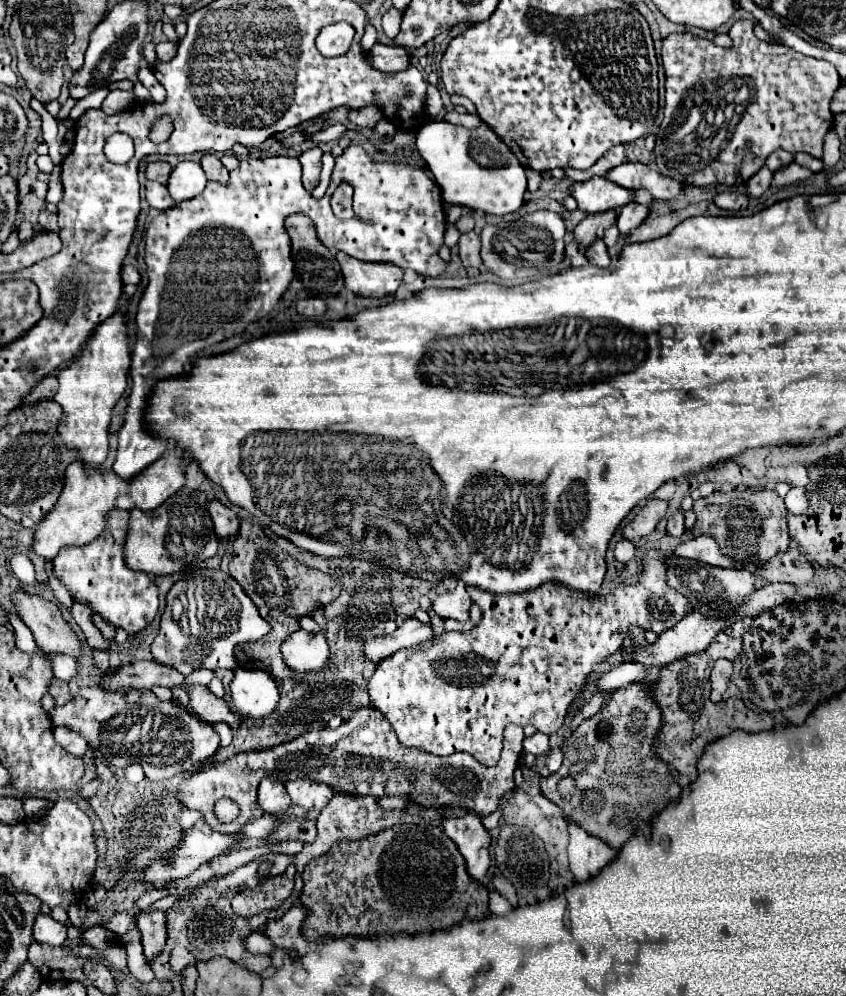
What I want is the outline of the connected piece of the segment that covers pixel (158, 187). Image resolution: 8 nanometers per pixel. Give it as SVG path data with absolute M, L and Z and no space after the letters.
M147 182L145 184L145 198L149 202L151 208L157 208L157 210L169 210L175 206L175 200L171 198L167 186L159 184L159 182Z

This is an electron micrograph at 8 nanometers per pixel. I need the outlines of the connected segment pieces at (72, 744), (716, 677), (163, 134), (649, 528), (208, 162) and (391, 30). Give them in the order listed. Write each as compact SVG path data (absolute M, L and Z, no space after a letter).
M67 726L55 728L53 736L61 738L61 746L69 746L69 752L87 752L87 742Z
M717 660L713 670L711 670L711 700L719 702L723 692L727 690L730 683L731 672L733 672L733 664L729 660Z
M161 116L161 118L157 118L155 122L153 122L153 126L151 126L151 132L149 132L149 138L153 140L153 142L165 142L169 136L171 136L171 132L173 132L173 120L169 118L169 116Z
M649 498L645 502L645 506L637 512L637 516L629 522L629 526L627 526L627 530L625 530L623 536L627 540L649 536L655 530L655 526L659 524L659 520L665 516L665 510L667 510L667 502L657 500L657 498Z
M205 154L205 156L201 158L201 166L203 166L203 170L205 170L205 174L207 174L209 180L227 184L229 172L227 172L227 168L221 164L221 160L219 160L215 154Z
M391 8L389 12L383 14L383 30L389 38L395 38L399 34L399 26L401 26L401 18L403 14L397 12L395 8Z

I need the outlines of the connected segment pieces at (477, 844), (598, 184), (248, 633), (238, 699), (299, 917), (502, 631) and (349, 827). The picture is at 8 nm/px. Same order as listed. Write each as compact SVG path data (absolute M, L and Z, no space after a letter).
M467 814L463 818L443 819L444 832L457 844L459 852L467 862L467 872L471 878L481 880L491 864L489 844L491 836L481 824L477 814Z
M591 178L587 182L573 182L569 194L577 200L579 210L587 214L623 208L627 202L633 202L633 196L627 188L617 186L615 182L607 178Z
M197 570L193 576L177 580L169 590L161 630L151 644L151 654L155 662L171 666L183 676L199 668L235 670L235 644L259 640L269 632L271 624L259 616L239 582L223 570Z
M243 668L235 670L235 678L231 680L231 702L237 714L245 718L265 718L273 712L277 700L279 700L279 688L271 678L271 674L263 670L243 670Z
M297 904L291 910L287 910L283 914L283 918L269 920L265 924L265 934L275 944L275 952L273 952L271 958L273 958L273 964L277 968L287 962L287 954L283 952L285 948L295 948L301 956L307 954L307 950L309 950L311 944L301 936L303 922L305 922L305 910L301 908L301 904Z
M651 550L643 566L645 570L637 584L619 586L607 596L569 590L555 582L521 594L491 594L469 586L467 592L471 600L483 612L481 622L469 632L445 632L417 648L397 650L383 658L367 684L371 704L385 714L403 746L415 746L435 756L465 750L481 764L495 766L507 724L533 724L543 734L559 732L569 704L585 686L587 674L621 648L631 624L659 634L673 628L675 622L691 610L687 598L667 586L665 564L659 550Z
M335 794L331 798L331 802L321 810L319 818L317 818L317 840L311 844L303 844L303 850L299 854L295 854L295 866L297 866L297 874L295 874L295 890L301 890L301 870L303 866L313 858L313 856L321 856L325 854L333 842L339 840L357 840L357 838L365 838L369 834L377 834L379 830L391 828L397 822L407 822L407 824L417 824L421 818L419 814L411 814L405 810L383 810L377 800L373 796L347 796L347 794Z

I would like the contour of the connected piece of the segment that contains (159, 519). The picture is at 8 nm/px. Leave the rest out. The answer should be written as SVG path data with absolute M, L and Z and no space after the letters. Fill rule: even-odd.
M181 488L163 506L153 512L131 510L127 538L123 546L125 564L135 572L145 572L149 576L167 576L181 572L185 566L193 566L217 554L217 536L213 532L211 516L207 514L207 498L199 490ZM169 534L175 540L169 540Z

